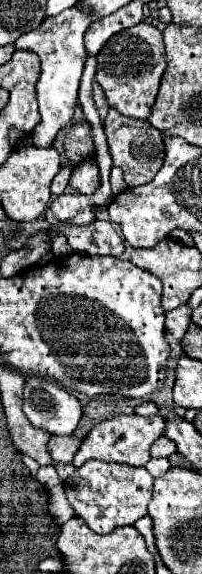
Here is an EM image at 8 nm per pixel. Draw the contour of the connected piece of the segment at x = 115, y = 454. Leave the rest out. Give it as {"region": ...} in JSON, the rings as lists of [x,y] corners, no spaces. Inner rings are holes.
{"region":[[[135,413],[133,415],[117,415],[109,421],[103,421],[87,433],[79,453],[73,459],[73,467],[81,467],[89,459],[101,459],[101,461],[111,461],[111,463],[127,463],[131,467],[143,467],[151,459],[149,447],[153,445],[153,441],[157,441],[163,435],[163,425],[165,425],[165,419],[161,415],[141,417]]]}

